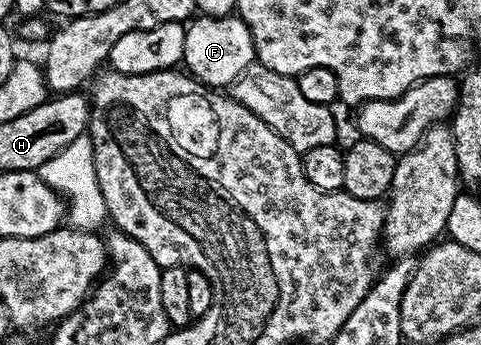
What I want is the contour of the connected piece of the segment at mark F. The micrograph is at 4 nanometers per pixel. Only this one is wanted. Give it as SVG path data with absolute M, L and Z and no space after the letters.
M195 16L190 19L182 65L196 82L203 83L207 88L230 87L231 83L237 80L237 76L241 76L241 72L245 72L245 68L249 68L253 61L256 61L255 45L242 18Z

